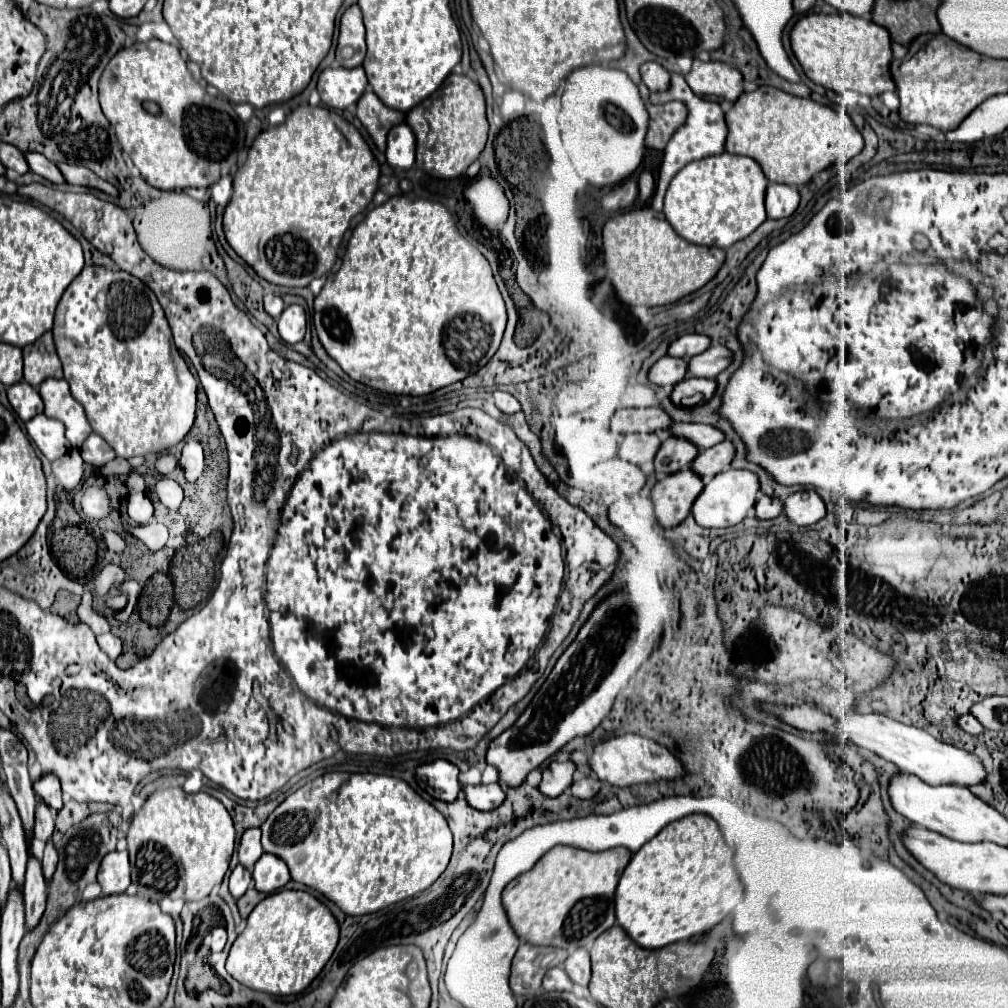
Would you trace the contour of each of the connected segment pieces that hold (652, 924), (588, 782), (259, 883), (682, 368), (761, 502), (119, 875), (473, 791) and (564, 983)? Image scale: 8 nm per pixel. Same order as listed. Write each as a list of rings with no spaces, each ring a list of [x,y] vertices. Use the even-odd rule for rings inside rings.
[[[689,814],[667,824],[653,840],[633,854],[615,891],[616,921],[641,948],[663,948],[667,944],[709,932],[743,898],[743,886],[733,866],[733,852],[725,844],[719,824],[707,814]]]
[[[587,776],[573,782],[569,790],[575,798],[593,798],[599,792],[599,788],[601,788],[601,782],[595,776]]]
[[[263,854],[253,870],[253,882],[255,882],[255,890],[271,894],[279,888],[283,888],[287,882],[291,880],[289,876],[289,868],[287,864],[273,856],[273,854]]]
[[[663,356],[651,370],[649,370],[649,380],[657,386],[675,386],[679,384],[685,376],[687,376],[687,368],[689,362],[683,358],[671,358],[671,356]]]
[[[761,496],[755,504],[755,516],[763,518],[763,520],[775,518],[781,512],[783,512],[783,502],[779,498],[773,498],[773,496]]]
[[[109,852],[99,866],[97,882],[103,888],[103,894],[121,894],[131,884],[131,866],[127,852]]]
[[[499,784],[463,786],[463,796],[469,802],[469,806],[479,810],[493,810],[505,800],[505,792]]]
[[[557,966],[557,968],[549,968],[549,972],[545,974],[543,988],[545,990],[571,990],[573,982],[565,974],[565,970],[561,966]]]

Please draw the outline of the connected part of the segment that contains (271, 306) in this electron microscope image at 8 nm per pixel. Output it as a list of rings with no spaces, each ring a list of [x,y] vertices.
[[[265,294],[263,300],[265,300],[265,312],[269,316],[273,316],[273,318],[279,318],[281,312],[283,312],[283,308],[285,308],[283,300],[277,294]]]

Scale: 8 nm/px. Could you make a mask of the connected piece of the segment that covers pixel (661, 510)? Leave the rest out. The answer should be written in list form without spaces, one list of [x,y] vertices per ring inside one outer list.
[[[691,468],[675,472],[659,480],[651,490],[651,500],[655,504],[655,516],[663,528],[673,528],[681,524],[691,512],[695,498],[703,490],[703,478]]]

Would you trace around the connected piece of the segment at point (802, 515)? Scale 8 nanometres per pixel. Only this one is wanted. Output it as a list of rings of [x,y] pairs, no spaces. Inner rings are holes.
[[[813,488],[799,490],[785,500],[785,514],[797,526],[811,526],[825,516],[825,504]]]

